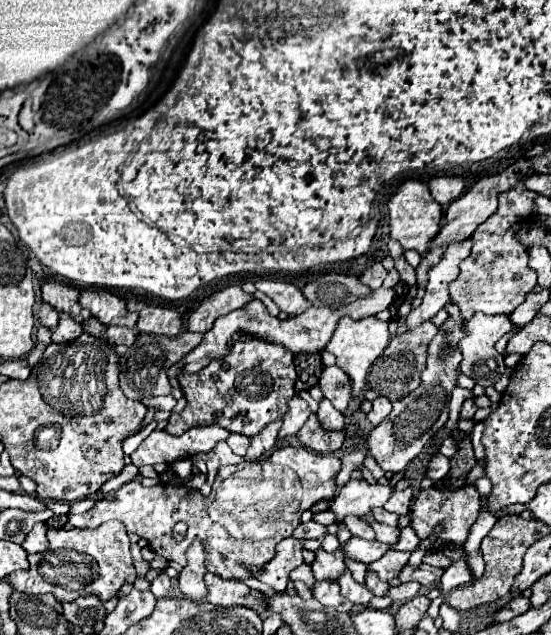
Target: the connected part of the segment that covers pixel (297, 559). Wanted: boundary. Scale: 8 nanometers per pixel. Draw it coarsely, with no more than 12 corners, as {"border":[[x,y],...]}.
{"border":[[283,539],[263,569],[249,567],[255,579],[281,593],[289,573],[303,565],[303,543]]}

